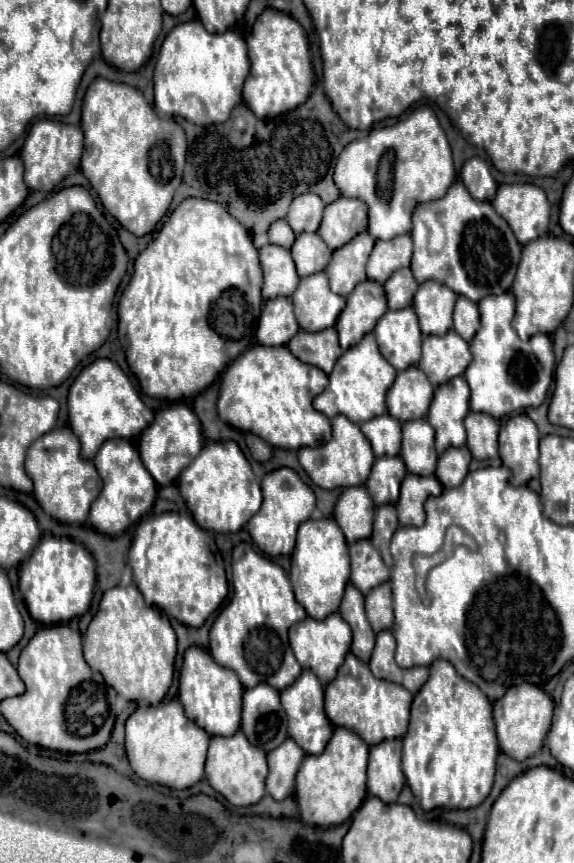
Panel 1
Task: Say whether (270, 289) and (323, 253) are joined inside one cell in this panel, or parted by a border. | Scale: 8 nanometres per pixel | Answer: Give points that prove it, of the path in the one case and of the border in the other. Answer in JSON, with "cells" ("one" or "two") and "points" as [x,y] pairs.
{"cells":"two","points":[[289,249],[289,251],[291,252],[291,259],[294,259],[295,271],[297,271],[299,277],[301,277]]}

